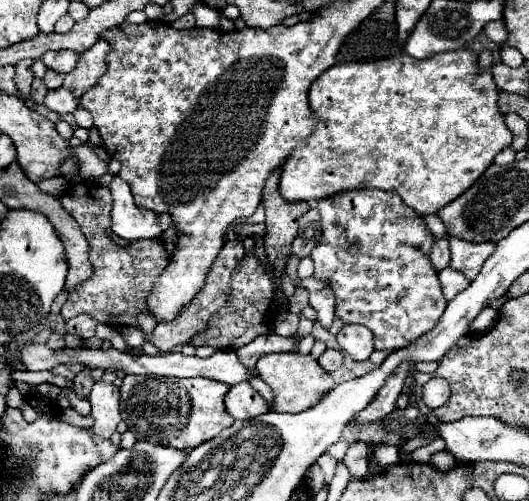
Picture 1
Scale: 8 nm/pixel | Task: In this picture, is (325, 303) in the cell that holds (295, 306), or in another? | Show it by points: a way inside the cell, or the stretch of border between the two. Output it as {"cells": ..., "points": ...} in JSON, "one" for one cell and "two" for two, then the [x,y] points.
{"cells":"two","points":[[298,287],[304,288],[306,289],[306,291],[309,291],[309,304]]}

